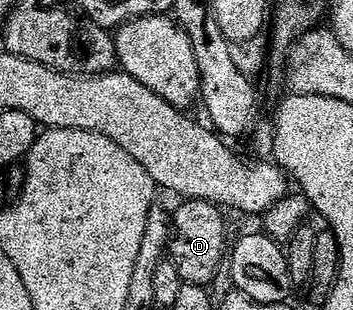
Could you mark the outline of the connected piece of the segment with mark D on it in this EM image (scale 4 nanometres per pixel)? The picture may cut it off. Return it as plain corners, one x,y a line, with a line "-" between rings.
196,198
180,201
178,204
180,206
173,210
170,261
177,264
177,272
186,285
210,287
229,258
227,222
222,214
224,211
216,203
202,202

